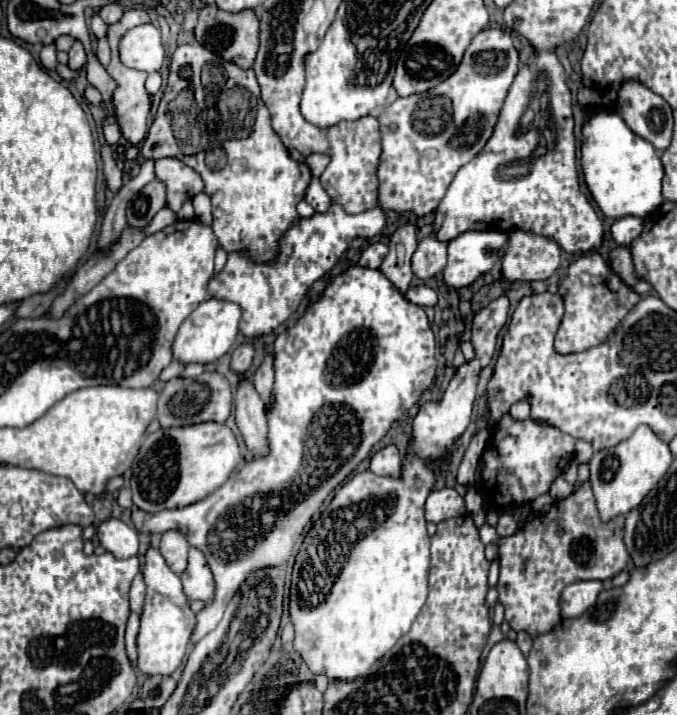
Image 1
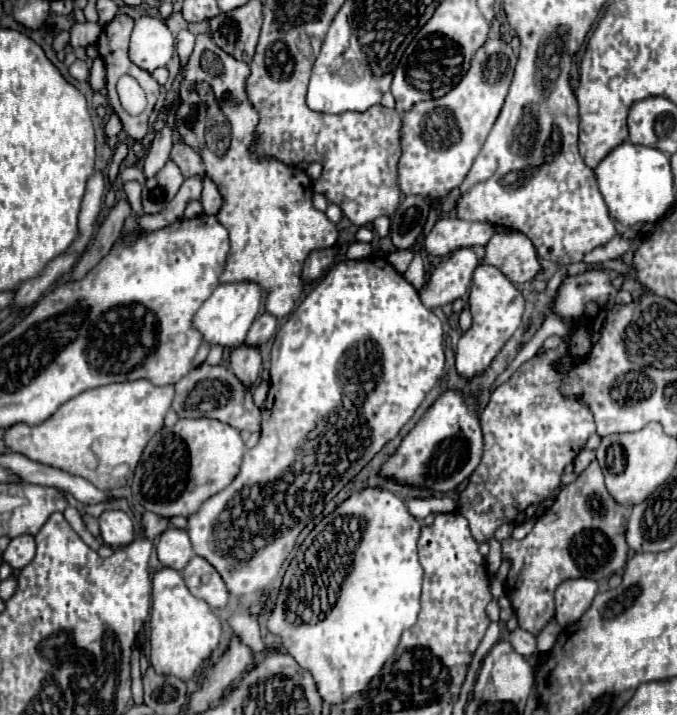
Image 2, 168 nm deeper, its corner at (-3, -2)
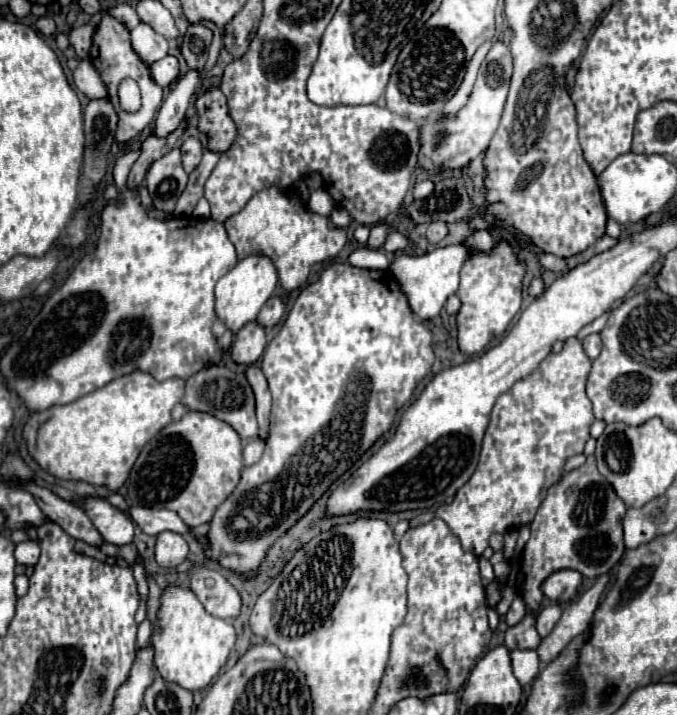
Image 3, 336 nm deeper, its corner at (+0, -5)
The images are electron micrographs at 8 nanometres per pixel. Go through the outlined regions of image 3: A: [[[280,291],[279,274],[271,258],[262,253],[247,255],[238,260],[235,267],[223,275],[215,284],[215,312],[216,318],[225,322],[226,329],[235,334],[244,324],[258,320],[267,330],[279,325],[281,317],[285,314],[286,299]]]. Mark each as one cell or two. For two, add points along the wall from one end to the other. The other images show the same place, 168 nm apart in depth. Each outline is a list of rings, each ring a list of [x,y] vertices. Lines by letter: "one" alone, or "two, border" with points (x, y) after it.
A: two, border (278, 293), (272, 295), (262, 305), (256, 315), (256, 319)

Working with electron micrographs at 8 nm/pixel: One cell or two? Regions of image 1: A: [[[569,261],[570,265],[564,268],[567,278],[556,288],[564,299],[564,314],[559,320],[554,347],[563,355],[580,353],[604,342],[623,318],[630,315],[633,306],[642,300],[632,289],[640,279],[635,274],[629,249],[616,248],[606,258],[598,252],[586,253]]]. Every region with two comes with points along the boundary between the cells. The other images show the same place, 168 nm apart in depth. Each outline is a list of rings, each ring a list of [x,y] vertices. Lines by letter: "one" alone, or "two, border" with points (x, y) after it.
A: two, border (606, 257), (609, 266), (631, 287)

